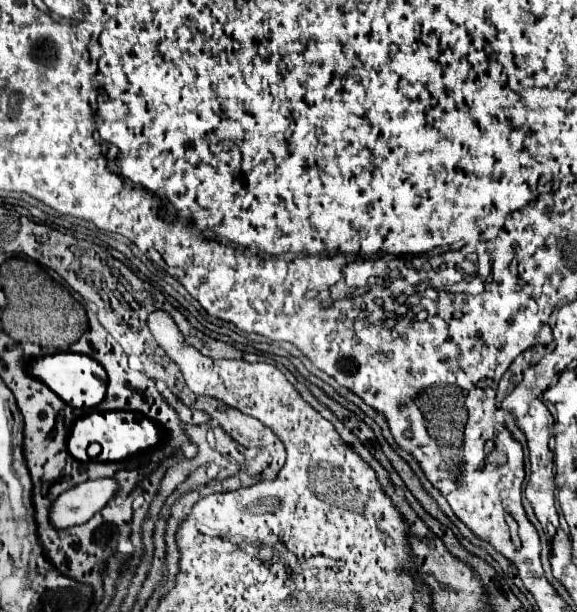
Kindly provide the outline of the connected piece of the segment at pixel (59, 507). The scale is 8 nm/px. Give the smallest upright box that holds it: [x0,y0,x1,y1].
[51,479,119,527]

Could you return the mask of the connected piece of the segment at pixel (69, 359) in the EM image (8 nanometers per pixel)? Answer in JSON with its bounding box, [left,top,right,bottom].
[29,353,107,409]

